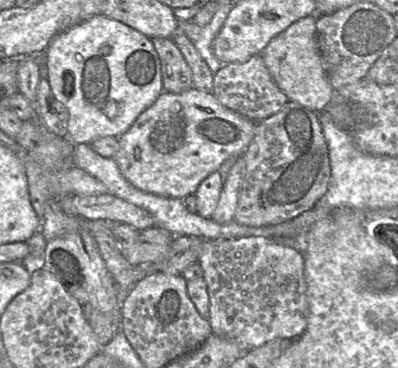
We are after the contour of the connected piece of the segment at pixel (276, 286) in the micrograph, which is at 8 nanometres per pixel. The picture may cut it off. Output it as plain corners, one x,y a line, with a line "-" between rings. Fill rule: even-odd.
179,236
173,238
170,258
190,247
200,248
196,262
202,268
202,279
207,287
208,322
213,334
237,343
244,351
277,338
294,339
302,335
307,327
309,314
302,253
268,237
204,240
195,236

